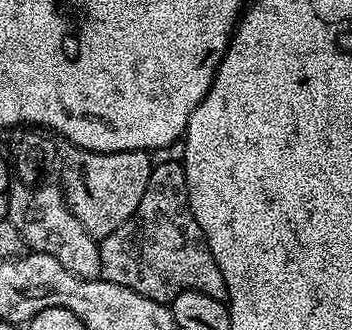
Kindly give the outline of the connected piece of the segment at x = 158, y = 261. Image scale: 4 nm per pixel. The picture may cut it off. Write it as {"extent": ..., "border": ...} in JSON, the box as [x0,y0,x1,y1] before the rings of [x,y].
{"extent":[99,162,227,304],"border":[[[178,162],[155,164],[150,184],[134,216],[122,224],[110,236],[99,239],[102,268],[100,278],[119,286],[130,288],[155,302],[170,304],[182,292],[197,290],[206,296],[227,299],[226,280],[214,260],[194,212],[190,212],[190,200],[186,188],[186,172]]]}

